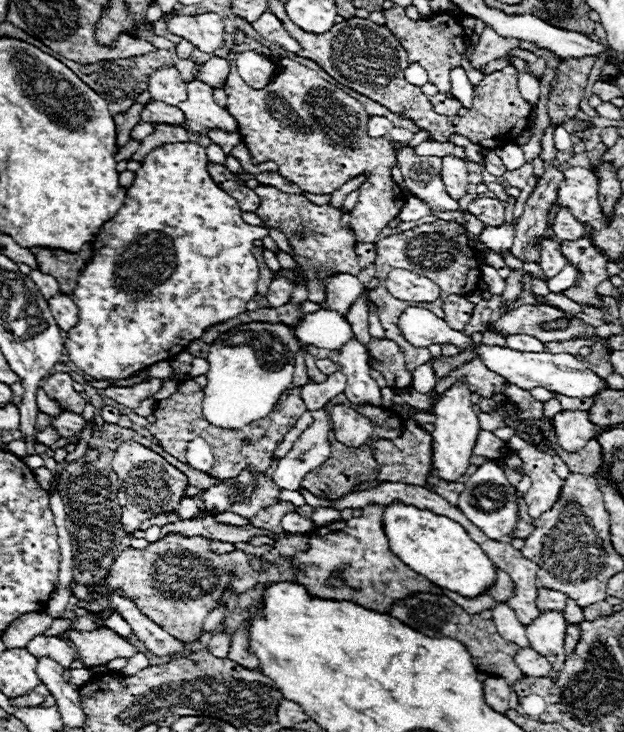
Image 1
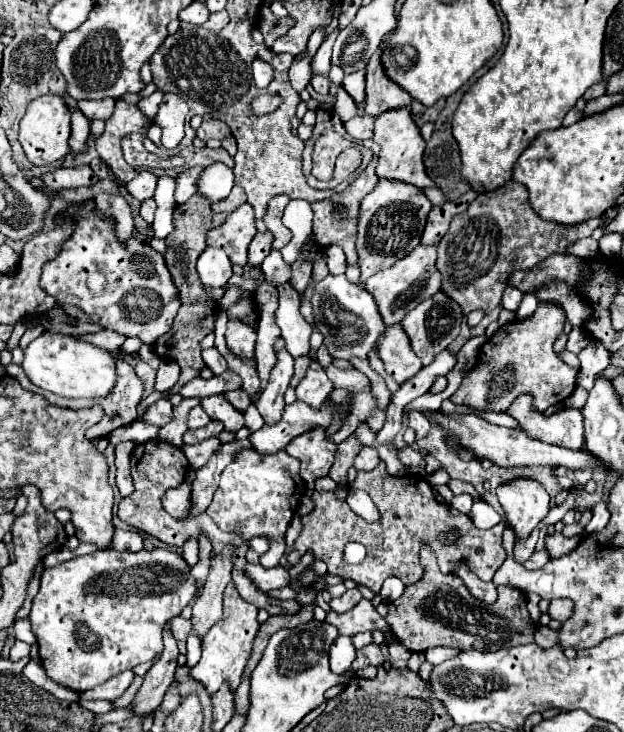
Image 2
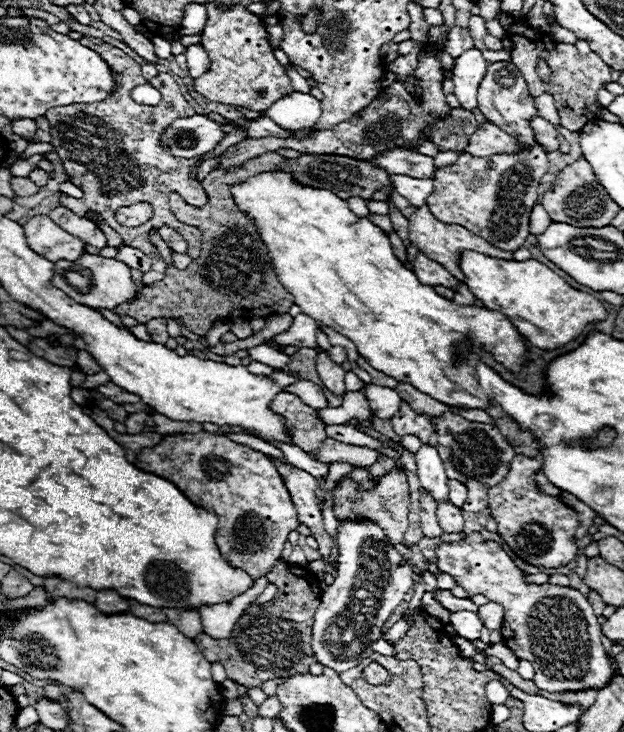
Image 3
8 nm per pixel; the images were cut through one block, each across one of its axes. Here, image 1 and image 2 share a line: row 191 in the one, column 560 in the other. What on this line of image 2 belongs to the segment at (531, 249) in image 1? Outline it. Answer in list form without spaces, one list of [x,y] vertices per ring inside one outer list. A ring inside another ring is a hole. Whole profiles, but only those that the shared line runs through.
[[[552,534],[546,540],[546,550],[550,554],[550,558],[562,558],[564,554],[568,554],[570,550],[574,550],[574,546],[578,546],[580,536],[572,536],[572,538],[564,538],[562,534]]]

